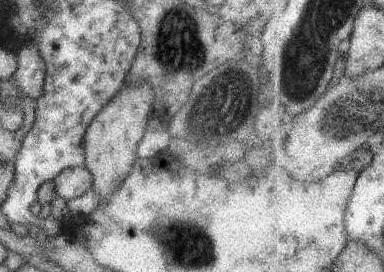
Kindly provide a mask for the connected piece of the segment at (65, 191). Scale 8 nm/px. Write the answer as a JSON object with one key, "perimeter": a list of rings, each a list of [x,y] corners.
{"perimeter":[[[85,166],[66,168],[53,177],[52,187],[54,187],[57,199],[65,202],[90,190],[92,176]]]}

